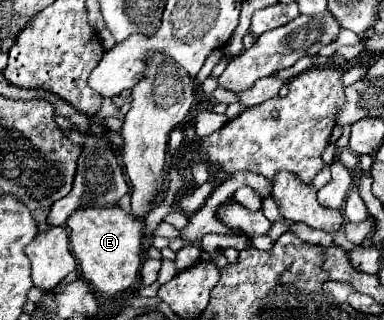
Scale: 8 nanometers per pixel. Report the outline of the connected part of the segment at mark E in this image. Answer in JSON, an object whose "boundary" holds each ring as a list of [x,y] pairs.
{"boundary":[[[119,206],[115,208],[87,208],[77,210],[67,220],[69,240],[77,258],[81,276],[89,282],[97,296],[115,298],[127,292],[137,280],[141,266],[141,222],[125,214]]]}

